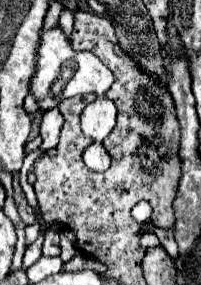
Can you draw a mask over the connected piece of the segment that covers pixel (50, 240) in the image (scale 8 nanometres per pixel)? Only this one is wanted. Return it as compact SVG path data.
M51 228L45 234L43 240L43 256L59 256L61 248L59 248L59 232L53 232Z

